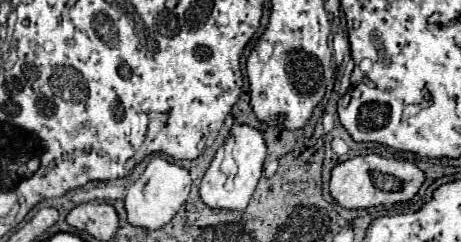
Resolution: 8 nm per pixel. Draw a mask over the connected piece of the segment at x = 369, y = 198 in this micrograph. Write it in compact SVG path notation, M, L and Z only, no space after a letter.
M366 154L366 156L344 160L332 168L330 194L340 206L358 210L358 208L372 208L380 204L406 202L420 190L422 182L424 182L424 172L416 168L412 162L382 158L378 154Z

